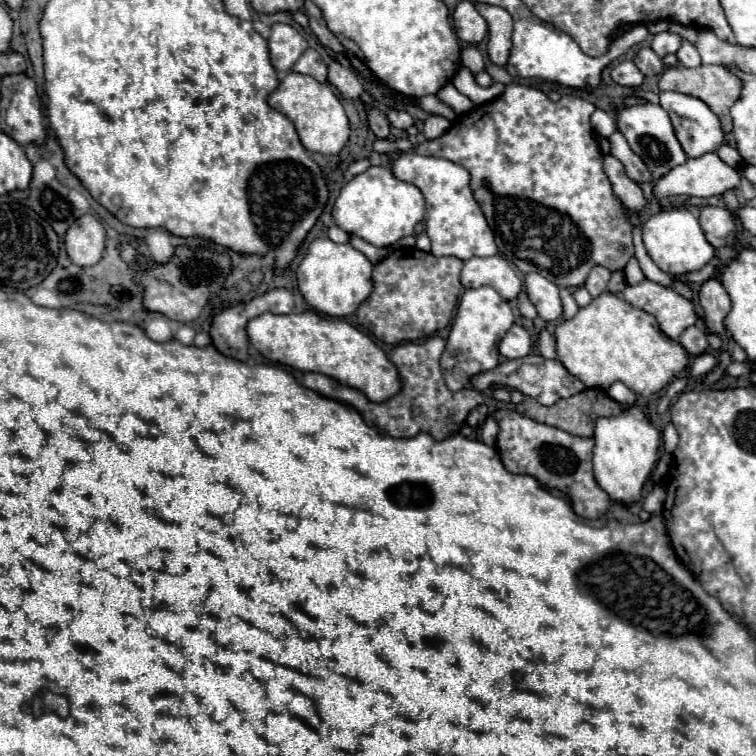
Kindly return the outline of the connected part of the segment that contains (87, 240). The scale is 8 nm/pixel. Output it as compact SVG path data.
M83 214L77 218L69 230L67 230L67 256L73 264L79 266L93 266L101 260L101 254L105 250L105 228L103 224L91 216Z

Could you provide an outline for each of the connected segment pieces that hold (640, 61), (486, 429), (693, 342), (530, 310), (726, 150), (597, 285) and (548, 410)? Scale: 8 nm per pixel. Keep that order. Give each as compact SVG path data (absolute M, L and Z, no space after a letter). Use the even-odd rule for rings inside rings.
M641 48L635 58L633 58L635 66L645 74L645 76L655 76L663 70L663 62L661 58L651 50L651 48Z
M487 418L487 422L483 424L483 442L487 442L489 446L495 446L495 436L497 436L497 424L493 422L493 418Z
M691 326L691 328L687 328L687 330L683 332L683 336L679 336L679 342L681 342L681 346L683 346L689 354L693 354L693 356L699 356L699 354L707 352L707 348L709 348L707 336L705 336L705 332L703 332L701 326Z
M522 292L519 295L518 302L519 310L523 317L532 320L538 315L535 306L533 306L533 304L530 303L530 300L528 299L527 295L525 295L524 292Z
M723 144L723 146L717 150L717 156L719 156L725 164L729 164L731 168L737 168L737 170L743 168L743 160L741 160L739 152L737 152L735 148L731 148L731 146L725 146L725 144Z
M595 266L595 268L589 272L587 280L585 280L585 288L587 288L589 294L595 298L595 296L599 296L599 294L605 290L609 278L611 278L611 272L609 272L607 268Z
M587 388L587 390L583 390L583 392L579 392L579 394L571 396L571 398L559 400L553 406L543 406L537 400L525 396L523 402L517 404L515 410L519 414L523 414L523 416L529 416L529 418L537 420L537 422L543 422L543 424L549 424L549 426L557 426L557 428L561 428L561 430L565 430L569 434L575 434L575 436L581 436L581 438L591 438L597 418L601 418L601 416L617 416L617 414L621 414L623 408L605 390Z

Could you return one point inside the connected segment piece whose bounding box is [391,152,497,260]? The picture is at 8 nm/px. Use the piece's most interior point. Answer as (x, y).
(454, 222)

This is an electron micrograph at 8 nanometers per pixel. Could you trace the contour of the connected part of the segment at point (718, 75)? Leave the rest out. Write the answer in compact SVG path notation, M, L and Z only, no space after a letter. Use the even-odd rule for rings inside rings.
M671 66L665 68L661 78L659 78L659 90L675 90L675 92L683 92L689 96L695 96L699 100L703 100L721 120L721 128L723 132L731 132L731 116L729 110L735 104L735 100L739 98L743 88L743 82L727 68L723 66L697 66L697 68L685 68L685 66Z

